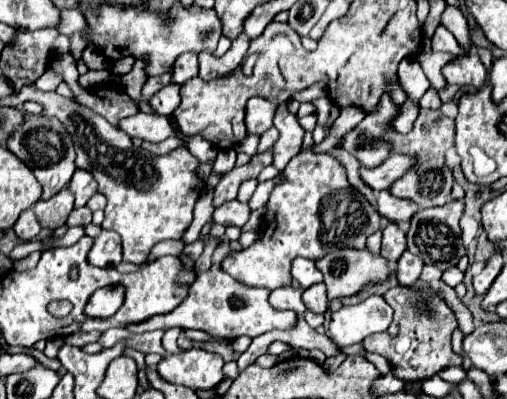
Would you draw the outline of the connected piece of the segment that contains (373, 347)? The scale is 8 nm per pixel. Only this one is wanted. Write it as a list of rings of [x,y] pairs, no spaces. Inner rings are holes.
[[[397,285],[389,289],[383,297],[393,307],[395,317],[385,333],[375,333],[373,337],[367,337],[363,341],[367,351],[383,355],[393,365],[395,377],[403,383],[419,383],[433,377],[445,367],[463,363],[463,357],[451,349],[451,333],[457,327],[453,311],[445,301],[437,301],[437,305],[433,305],[433,309],[437,309],[437,317],[425,317],[425,311],[419,309],[419,295],[421,293],[411,287]]]

